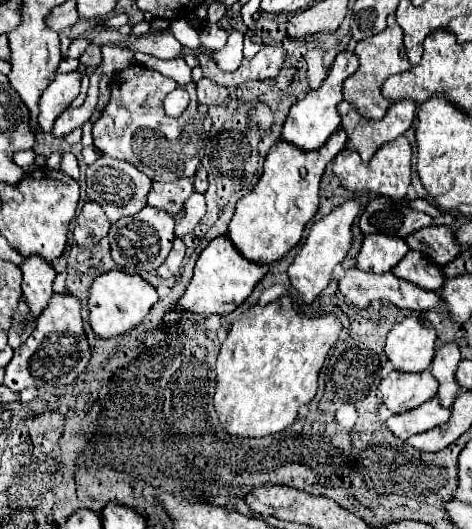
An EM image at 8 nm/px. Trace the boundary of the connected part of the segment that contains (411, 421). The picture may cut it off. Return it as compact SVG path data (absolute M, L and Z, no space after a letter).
M431 398L429 402L413 408L411 412L393 414L391 418L387 418L385 424L389 432L393 432L393 436L407 440L413 434L421 434L421 432L427 432L431 428L445 424L449 420L449 414L451 412L443 408L437 398Z

